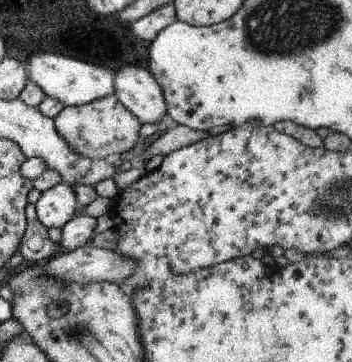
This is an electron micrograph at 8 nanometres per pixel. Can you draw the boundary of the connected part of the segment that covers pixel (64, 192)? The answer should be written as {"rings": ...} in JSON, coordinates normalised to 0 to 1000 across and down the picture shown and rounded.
{"rings":[[[176,503],[119,528],[99,558],[102,602],[131,633],[176,630],[219,577],[210,528]]]}

